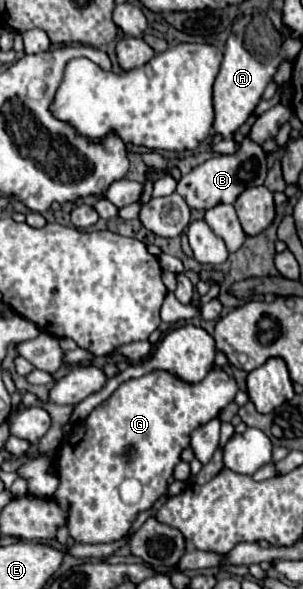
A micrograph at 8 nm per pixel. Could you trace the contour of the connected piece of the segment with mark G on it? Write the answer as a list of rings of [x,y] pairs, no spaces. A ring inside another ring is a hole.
[[[213,368],[199,384],[187,384],[163,370],[121,384],[99,408],[95,408],[79,426],[73,428],[73,432],[61,442],[57,450],[57,476],[61,486],[53,498],[61,504],[71,504],[67,516],[67,530],[71,538],[83,544],[107,544],[123,538],[137,520],[141,508],[149,508],[159,496],[167,492],[167,480],[179,462],[181,450],[189,446],[191,430],[215,418],[229,402],[233,402],[237,390],[239,388],[235,380],[221,368]],[[129,476],[137,478],[143,486],[143,496],[137,504],[125,504],[119,496],[119,486]]]

